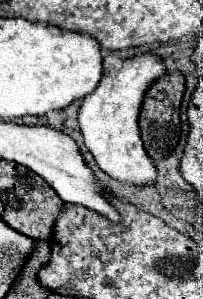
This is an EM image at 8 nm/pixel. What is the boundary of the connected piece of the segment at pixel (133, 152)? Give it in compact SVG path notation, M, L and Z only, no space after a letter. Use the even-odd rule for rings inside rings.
M137 55L123 63L121 69L105 75L93 93L83 97L79 109L79 127L85 139L85 147L91 151L97 167L107 173L111 179L121 181L123 185L135 187L155 187L157 185L157 167L145 153L139 135L139 109L147 87L165 73L165 65L155 55Z

